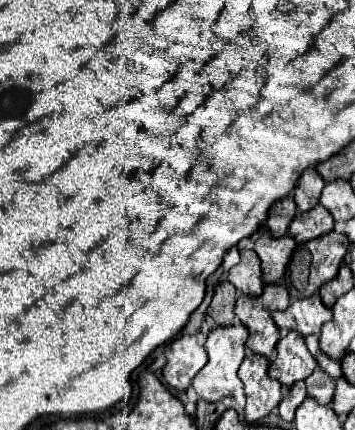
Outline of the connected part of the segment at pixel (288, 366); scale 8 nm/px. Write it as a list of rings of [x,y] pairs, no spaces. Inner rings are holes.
[[[290,331],[276,345],[276,359],[270,363],[268,375],[282,385],[294,385],[296,381],[306,379],[316,369],[316,359],[306,349],[304,337],[296,331]]]

